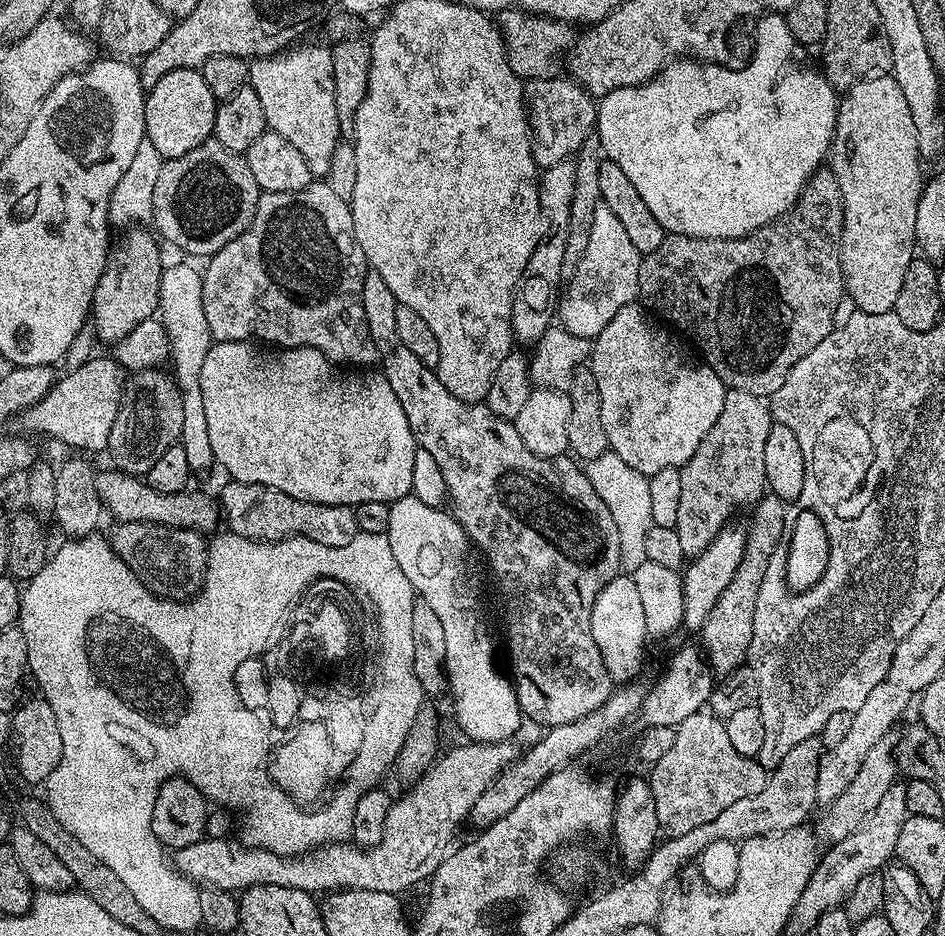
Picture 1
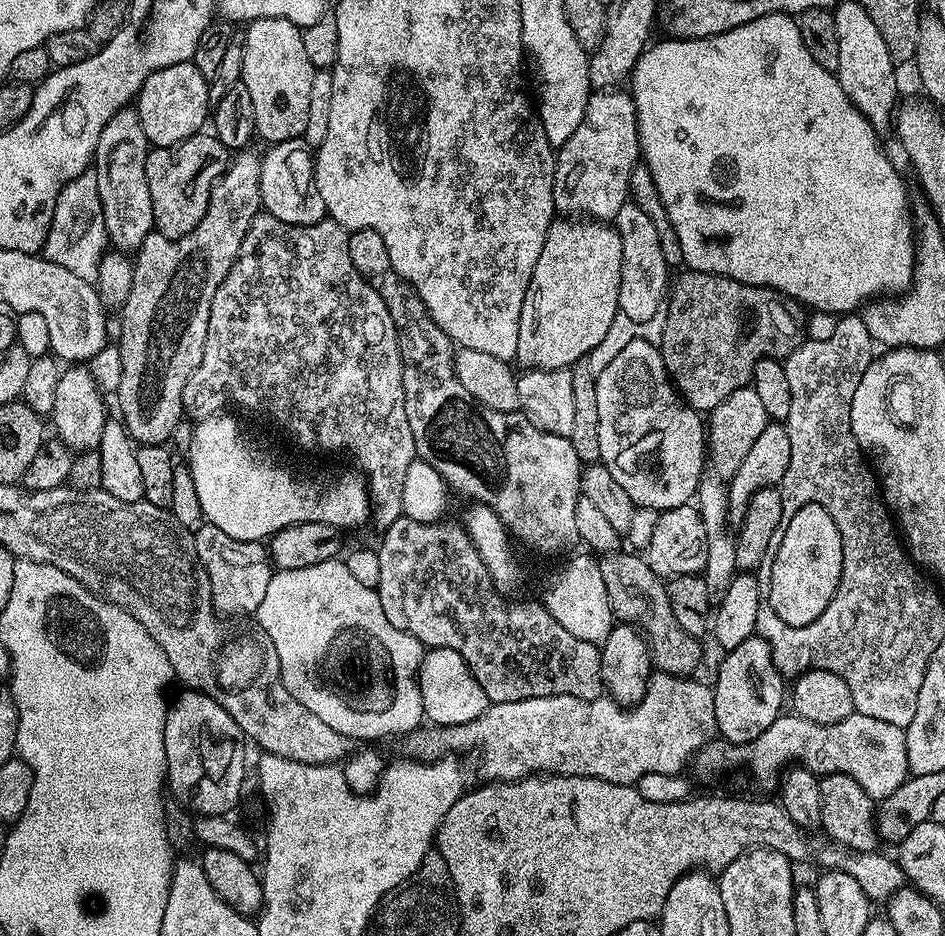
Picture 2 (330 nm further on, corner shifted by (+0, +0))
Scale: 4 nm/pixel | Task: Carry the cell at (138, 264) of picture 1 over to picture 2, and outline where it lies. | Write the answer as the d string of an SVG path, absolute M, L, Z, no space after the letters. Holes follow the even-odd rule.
M135 107L118 110L98 137L94 167L98 174L98 198L102 198L102 218L113 249L135 253L145 238L154 231L154 206L150 202L150 186L146 182L146 158L150 145L142 130Z

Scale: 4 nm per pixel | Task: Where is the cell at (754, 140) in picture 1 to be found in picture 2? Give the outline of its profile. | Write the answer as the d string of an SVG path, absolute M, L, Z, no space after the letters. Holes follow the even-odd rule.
M779 12L778 14L766 14L762 18L754 18L754 22L746 22L734 30L723 32L717 36L707 36L697 40L663 39L660 41L657 39L655 43L645 48L644 53L638 58L630 77L630 91L632 101L636 107L636 117L638 118L642 163L650 170L650 174L654 174L654 186L658 186L658 195L662 198L662 206L666 206L670 226L674 226L674 234L678 234L684 264L694 272L725 276L743 284L753 284L759 288L771 288L773 292L780 293L781 297L787 298L789 301L797 300L798 303L805 304L808 308L817 308L820 312L836 312L835 314L852 314L861 306L883 297L885 294L903 294L907 292L912 287L912 271L916 265L916 241L914 239L914 224L910 219L910 204L908 208L908 188L904 185L903 178L896 173L891 158L880 149L881 137L876 129L872 127L872 123L857 110L854 102L850 102L850 98L846 98L846 90L842 90L835 72L827 72L822 66L818 66L818 62L814 62L810 50L806 50L806 42L802 42L802 34L798 30L796 20L789 13Z

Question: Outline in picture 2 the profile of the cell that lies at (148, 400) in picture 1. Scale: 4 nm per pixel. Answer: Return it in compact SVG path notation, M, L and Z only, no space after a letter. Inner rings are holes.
M240 150L228 161L228 170L212 187L212 197L206 214L190 234L177 240L167 240L153 231L134 253L132 285L120 313L120 341L122 380L116 387L114 399L120 403L119 419L137 445L164 444L167 436L180 424L185 415L184 391L186 382L202 362L206 334L210 322L210 306L218 286L230 274L230 266L238 258L240 244L246 238L256 216L261 215L260 156L252 150Z

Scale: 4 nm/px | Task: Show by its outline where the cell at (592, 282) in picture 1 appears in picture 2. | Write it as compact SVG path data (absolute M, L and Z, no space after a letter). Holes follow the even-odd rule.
M631 202L618 210L614 221L616 233L622 238L622 282L618 290L619 315L630 318L635 324L645 324L650 318L661 315L666 293L670 288L670 269L662 258L662 245L658 242L658 230L643 210Z

